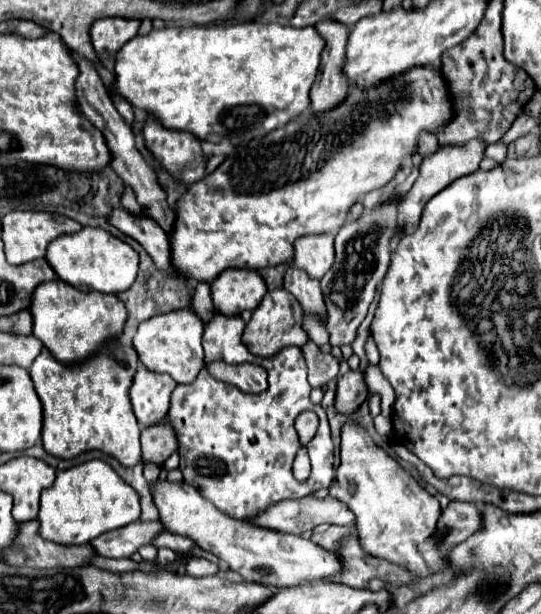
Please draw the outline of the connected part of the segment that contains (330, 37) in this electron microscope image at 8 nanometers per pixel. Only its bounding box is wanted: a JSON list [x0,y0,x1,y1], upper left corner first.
[309,21,349,113]

